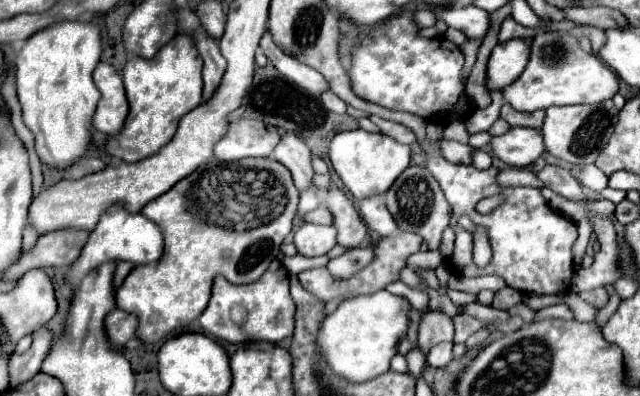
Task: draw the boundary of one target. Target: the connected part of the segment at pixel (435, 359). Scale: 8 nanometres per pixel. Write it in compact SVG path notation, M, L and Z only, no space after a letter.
M450 342L436 344L426 356L426 362L434 368L444 368L450 360L452 360L452 344Z

